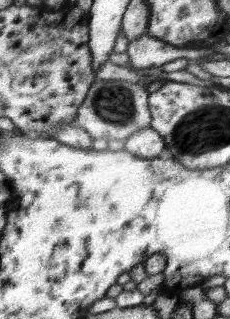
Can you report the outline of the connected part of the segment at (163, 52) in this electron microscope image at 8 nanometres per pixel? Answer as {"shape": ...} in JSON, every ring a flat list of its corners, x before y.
{"shape":[[148,34,140,36,129,42,126,55,129,57,128,66,136,68,151,68,162,66,178,57,185,57,189,61,195,61,200,57,210,54,210,48,178,48,164,40,152,37]]}

